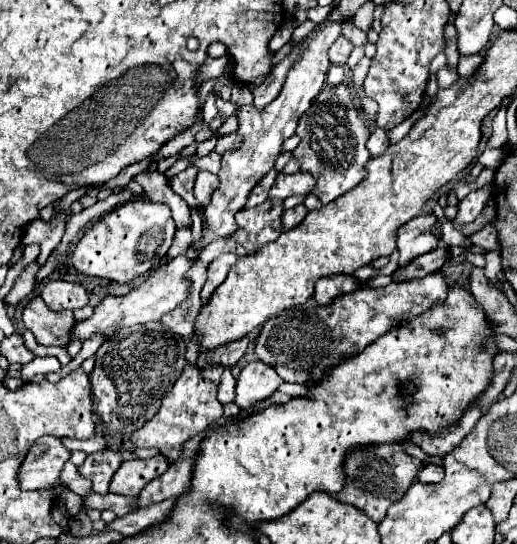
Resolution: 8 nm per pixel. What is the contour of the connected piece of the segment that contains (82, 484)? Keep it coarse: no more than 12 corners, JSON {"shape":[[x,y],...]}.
{"shape":[[71,462],[63,468],[63,484],[81,498],[91,492],[83,478]]}

